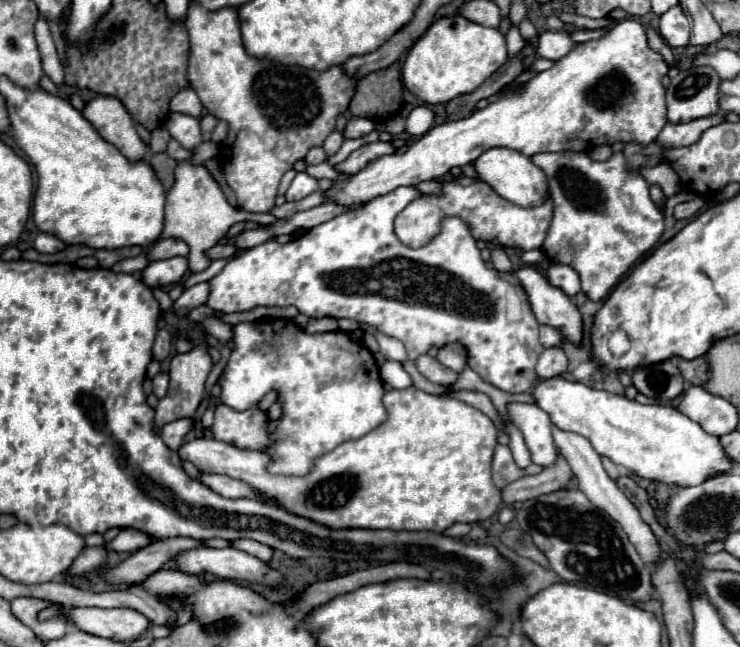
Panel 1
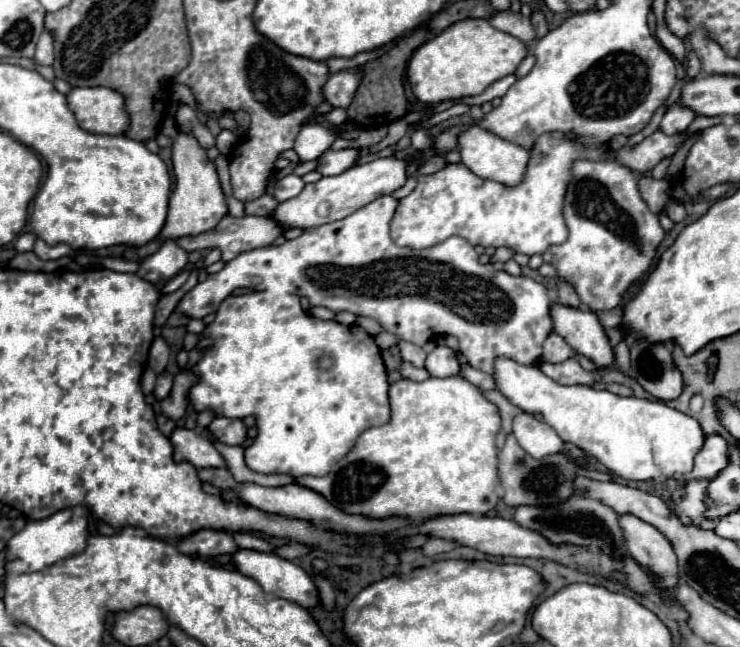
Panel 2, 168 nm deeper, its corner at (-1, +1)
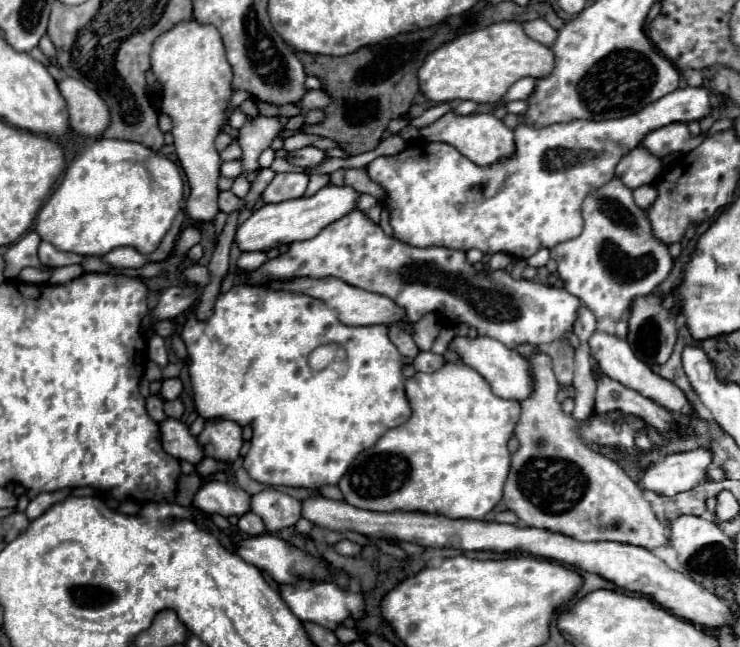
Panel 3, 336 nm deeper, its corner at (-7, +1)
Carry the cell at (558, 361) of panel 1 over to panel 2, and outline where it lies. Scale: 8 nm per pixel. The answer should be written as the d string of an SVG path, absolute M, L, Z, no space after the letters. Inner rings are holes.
M572 357L566 359L564 363L558 363L558 365L542 363L540 369L542 369L544 375L548 375L554 381L558 381L560 385L592 385L592 383L602 379L600 371L586 371Z

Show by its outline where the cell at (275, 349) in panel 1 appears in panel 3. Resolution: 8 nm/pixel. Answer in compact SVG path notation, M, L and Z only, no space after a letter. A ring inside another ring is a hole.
M234 285L228 293L218 297L214 315L208 321L200 323L192 313L182 331L182 341L186 343L192 361L190 379L198 415L204 419L222 417L232 419L238 425L252 425L254 435L244 457L244 469L260 483L306 489L326 483L336 485L358 453L372 447L386 429L398 427L410 417L410 405L404 395L402 357L388 339L388 329L384 325L344 325L334 309L328 309L322 301L308 295L284 289ZM326 343L338 343L346 349L348 371L340 377L334 377L330 371L312 371L308 367L308 355ZM220 365L232 367L230 383L224 385L224 393Z

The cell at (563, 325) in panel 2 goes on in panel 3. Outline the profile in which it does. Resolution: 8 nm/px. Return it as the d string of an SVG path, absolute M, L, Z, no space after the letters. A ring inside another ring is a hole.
M596 329L590 337L590 353L594 363L602 369L604 375L612 377L614 381L620 381L622 385L628 385L630 389L636 389L638 393L644 393L644 397L652 397L652 401L656 401L658 405L662 405L664 409L672 411L672 413L688 413L688 401L684 397L684 393L680 393L680 389L676 389L676 385L672 385L672 381L664 381L660 375L652 373L652 369L648 365L644 365L630 349L628 341L616 337L616 335L608 335L600 329Z

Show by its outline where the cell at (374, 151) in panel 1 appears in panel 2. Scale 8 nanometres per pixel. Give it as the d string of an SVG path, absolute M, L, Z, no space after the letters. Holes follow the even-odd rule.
M326 149L316 165L316 171L322 175L338 175L350 169L358 159L358 149Z

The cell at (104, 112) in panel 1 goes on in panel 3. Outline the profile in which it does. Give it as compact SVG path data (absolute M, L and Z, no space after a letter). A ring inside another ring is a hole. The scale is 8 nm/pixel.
M64 77L58 87L68 103L70 127L80 135L100 137L110 125L110 109L106 101L94 89L88 89L82 81L72 77Z

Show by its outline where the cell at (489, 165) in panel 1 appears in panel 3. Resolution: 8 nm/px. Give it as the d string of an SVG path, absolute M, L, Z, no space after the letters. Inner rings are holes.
M454 111L440 117L436 123L422 127L420 137L424 141L440 141L456 147L464 157L468 157L472 163L480 167L494 165L506 157L514 157L516 143L514 143L514 131L508 129L500 119L486 113L474 113L474 115L456 115Z

